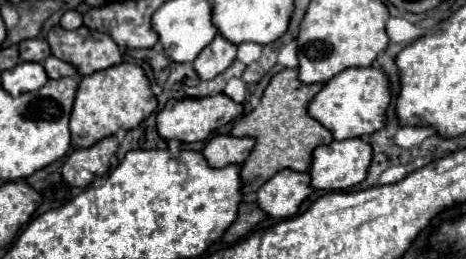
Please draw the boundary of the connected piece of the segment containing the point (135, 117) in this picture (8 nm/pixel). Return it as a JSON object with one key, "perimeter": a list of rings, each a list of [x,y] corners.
{"perimeter":[[[121,63],[93,75],[81,77],[71,111],[69,131],[77,147],[91,147],[103,137],[115,135],[119,129],[133,129],[157,109],[157,99],[151,93],[145,71],[133,63]]]}

